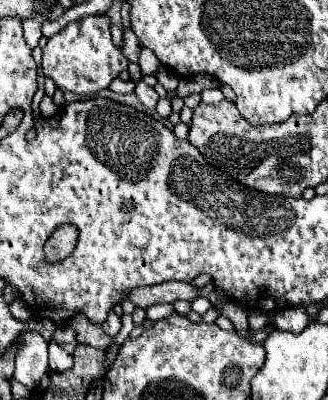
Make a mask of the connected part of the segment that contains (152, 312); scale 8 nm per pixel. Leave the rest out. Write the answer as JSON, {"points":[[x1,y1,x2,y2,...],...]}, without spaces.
{"points":[[154,305,154,307,148,307,146,313,148,313,148,319,158,321,158,319,170,317,174,313,174,307,172,305]]}

